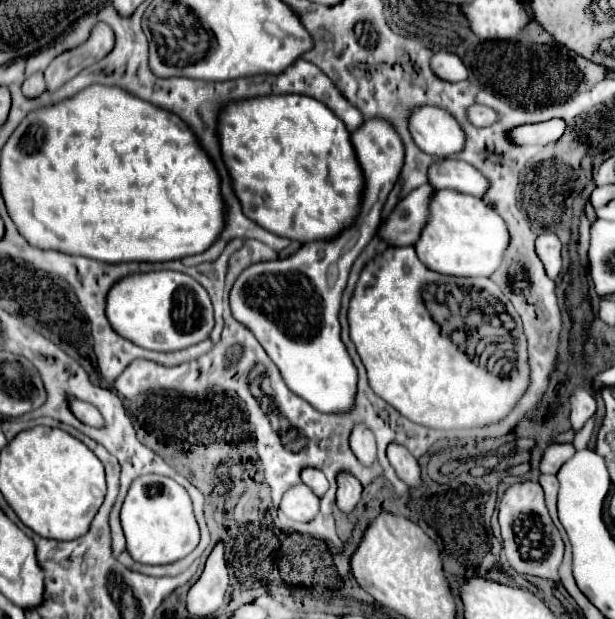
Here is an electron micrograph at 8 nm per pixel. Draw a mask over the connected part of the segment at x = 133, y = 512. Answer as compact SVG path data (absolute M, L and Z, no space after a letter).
M146 474L132 482L122 506L122 528L130 556L140 564L172 564L186 558L200 542L200 526L188 492L174 480Z

